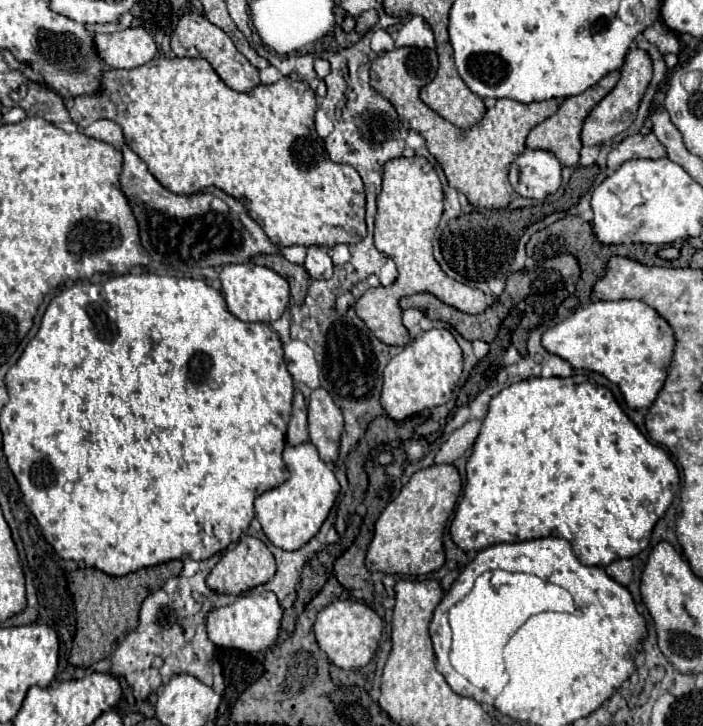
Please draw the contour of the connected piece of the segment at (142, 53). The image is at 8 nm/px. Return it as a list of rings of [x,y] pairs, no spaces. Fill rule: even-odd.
[[[124,29],[118,33],[102,35],[92,33],[96,55],[106,67],[134,69],[148,63],[156,53],[156,43],[146,29]]]

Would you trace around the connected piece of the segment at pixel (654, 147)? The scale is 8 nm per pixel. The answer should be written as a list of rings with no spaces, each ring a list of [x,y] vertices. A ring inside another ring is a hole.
[[[652,133],[644,135],[632,135],[626,137],[616,149],[610,151],[608,155],[608,169],[618,169],[624,161],[630,159],[660,159],[666,157],[664,147],[660,145],[660,141],[656,141],[656,137]]]

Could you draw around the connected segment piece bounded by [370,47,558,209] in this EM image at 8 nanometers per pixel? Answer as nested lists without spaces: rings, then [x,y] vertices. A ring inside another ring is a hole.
[[[402,47],[374,59],[370,67],[370,85],[394,105],[404,127],[424,137],[428,151],[444,169],[450,187],[464,193],[474,207],[506,207],[512,195],[512,187],[508,185],[508,167],[524,151],[530,129],[556,113],[558,101],[548,99],[524,105],[512,99],[498,99],[496,107],[488,109],[478,125],[472,129],[458,129],[424,105],[418,97],[420,89],[434,79],[436,69],[436,51]]]

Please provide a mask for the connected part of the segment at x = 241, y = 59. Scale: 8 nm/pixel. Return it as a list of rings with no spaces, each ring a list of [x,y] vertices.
[[[184,13],[172,33],[170,47],[176,57],[202,57],[206,59],[218,77],[234,91],[250,91],[254,89],[260,79],[258,79],[258,69],[250,65],[250,61],[232,45],[232,39],[216,25],[212,25],[208,19],[204,19],[200,13]]]

